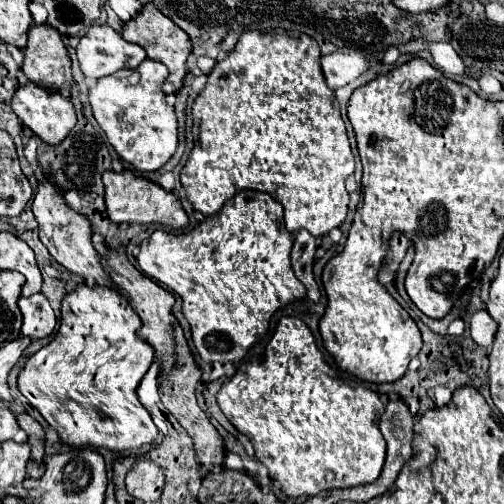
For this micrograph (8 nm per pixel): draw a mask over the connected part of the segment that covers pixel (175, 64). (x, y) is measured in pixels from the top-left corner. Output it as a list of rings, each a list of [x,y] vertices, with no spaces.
[[[146,4],[142,8],[142,12],[124,24],[124,30],[122,30],[122,38],[128,40],[128,42],[134,42],[138,46],[142,46],[148,54],[150,60],[158,60],[162,64],[166,64],[168,68],[168,78],[164,80],[164,86],[162,90],[166,94],[172,94],[172,92],[178,92],[182,88],[182,80],[186,76],[186,58],[188,54],[192,52],[192,44],[190,44],[190,38],[186,36],[186,32],[182,28],[178,28],[174,22],[170,22],[170,18],[166,18],[154,4]]]

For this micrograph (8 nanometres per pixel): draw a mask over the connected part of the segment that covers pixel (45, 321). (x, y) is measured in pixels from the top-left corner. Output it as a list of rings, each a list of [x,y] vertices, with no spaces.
[[[38,292],[38,294],[30,296],[30,298],[22,296],[18,300],[18,308],[20,308],[22,318],[24,318],[22,336],[28,336],[32,340],[46,338],[56,328],[54,310],[52,310],[48,298],[42,292]]]

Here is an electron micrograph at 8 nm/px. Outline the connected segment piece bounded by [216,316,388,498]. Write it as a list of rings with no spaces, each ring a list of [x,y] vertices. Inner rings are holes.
[[[284,316],[264,352],[242,362],[238,372],[220,388],[216,398],[226,418],[252,440],[256,458],[266,464],[270,478],[278,480],[280,488],[290,498],[316,496],[318,492],[332,488],[370,484],[382,472],[388,446],[378,428],[384,414],[380,396],[374,390],[364,388],[360,382],[342,378],[342,374],[328,366],[310,328],[300,318]]]

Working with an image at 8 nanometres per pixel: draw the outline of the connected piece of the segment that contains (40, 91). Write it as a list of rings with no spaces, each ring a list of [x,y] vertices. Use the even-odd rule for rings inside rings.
[[[28,82],[26,86],[20,86],[16,90],[12,98],[12,110],[24,122],[24,126],[28,126],[40,140],[52,146],[62,142],[62,138],[66,138],[66,134],[76,126],[76,114],[72,102],[64,98],[60,92],[46,90],[42,86],[36,86],[34,82]]]

